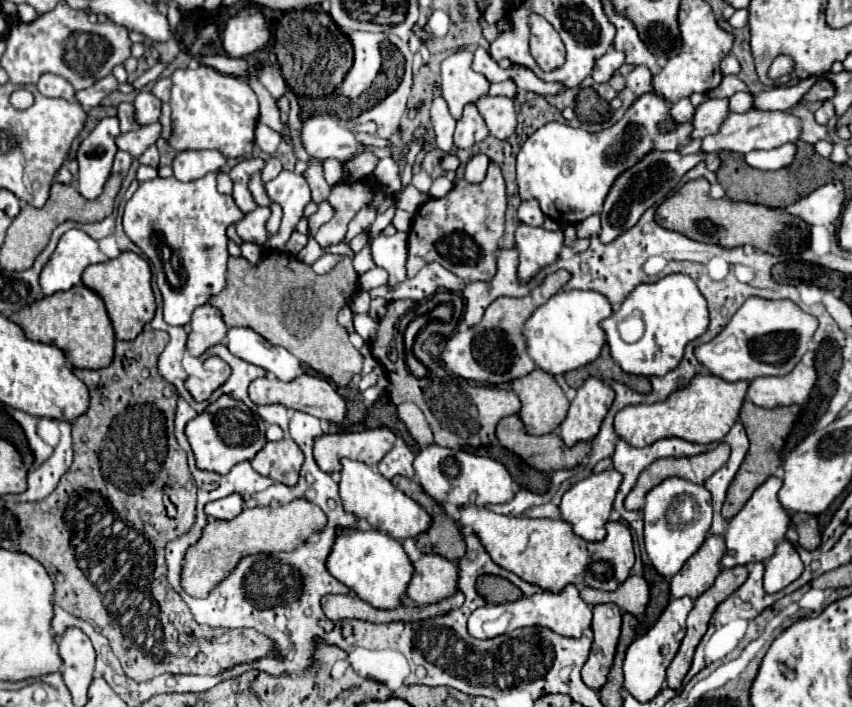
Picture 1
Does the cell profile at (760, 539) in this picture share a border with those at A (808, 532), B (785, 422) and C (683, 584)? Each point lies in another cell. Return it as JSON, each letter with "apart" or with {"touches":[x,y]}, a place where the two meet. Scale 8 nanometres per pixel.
{"A":{"touches":[791,521]},"B":{"touches":[751,495]},"C":{"touches":[724,551]}}

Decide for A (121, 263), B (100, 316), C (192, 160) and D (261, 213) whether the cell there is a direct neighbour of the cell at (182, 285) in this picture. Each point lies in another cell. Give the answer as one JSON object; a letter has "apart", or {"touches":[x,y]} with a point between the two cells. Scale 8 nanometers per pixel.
{"A":{"touches":[150,266]},"B":"apart","C":{"touches":[193,179]},"D":{"touches":[240,219]}}

